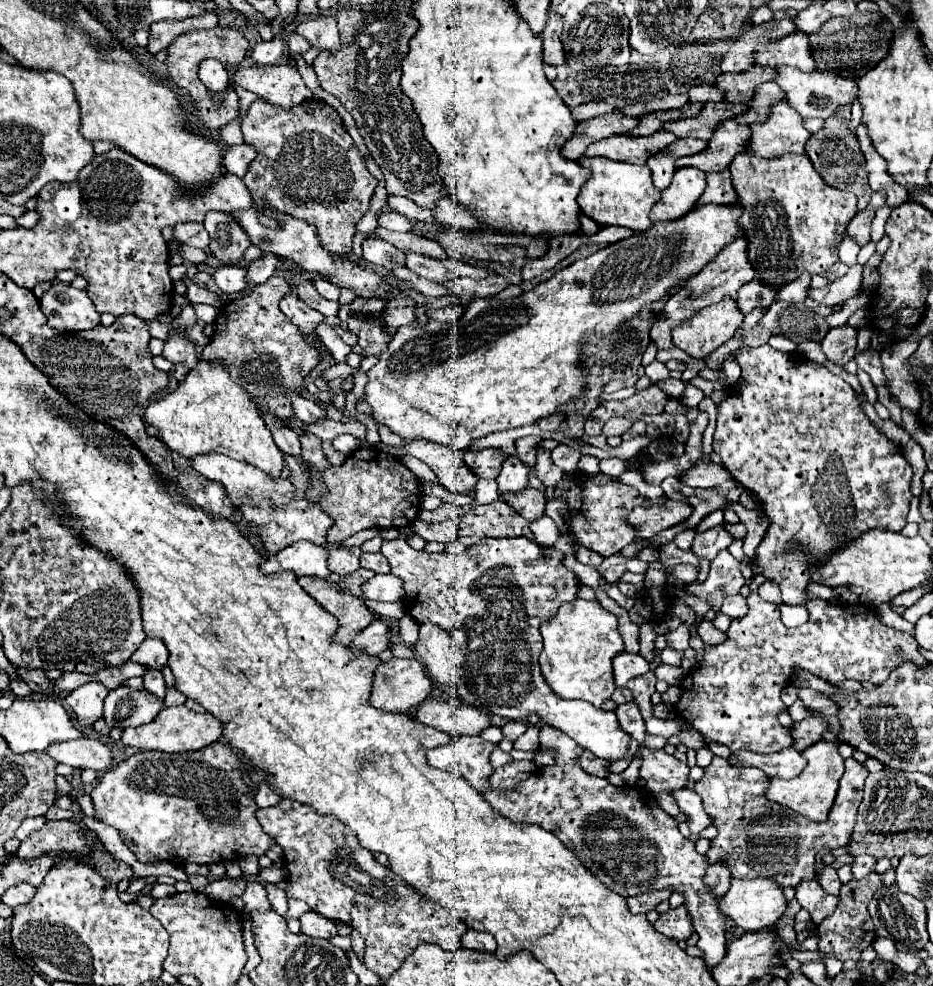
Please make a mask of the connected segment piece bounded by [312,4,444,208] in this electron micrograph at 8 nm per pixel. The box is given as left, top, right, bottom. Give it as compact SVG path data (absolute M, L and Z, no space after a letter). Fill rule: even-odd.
M392 4L388 8L346 8L338 6L334 10L340 32L340 48L336 52L322 50L314 60L314 70L318 74L320 86L334 94L342 106L354 116L356 126L366 142L366 148L372 152L372 158L380 166L386 178L386 192L394 196L406 196L422 208L434 208L434 202L442 198L442 178L438 174L438 158L434 148L428 144L422 132L422 124L412 108L412 100L400 88L400 70L402 60L408 54L410 38L418 30L418 20L402 8L402 4Z

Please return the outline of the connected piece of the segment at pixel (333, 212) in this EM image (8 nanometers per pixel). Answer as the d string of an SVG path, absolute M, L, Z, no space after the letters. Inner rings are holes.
M314 98L290 110L256 100L246 116L240 118L240 128L244 142L258 152L242 178L254 198L254 206L260 212L270 208L304 220L316 228L318 242L332 256L350 254L354 226L368 212L378 182L368 172L340 114Z

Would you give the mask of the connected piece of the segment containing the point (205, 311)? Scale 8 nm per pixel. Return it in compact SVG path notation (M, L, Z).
M196 304L194 306L194 310L196 310L196 316L200 318L200 320L204 320L204 322L214 322L214 318L216 318L216 308L214 306L208 306L208 304Z

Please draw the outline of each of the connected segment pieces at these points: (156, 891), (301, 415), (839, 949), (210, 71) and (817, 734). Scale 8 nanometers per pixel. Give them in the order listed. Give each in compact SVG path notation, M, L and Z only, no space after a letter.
M157 883L155 886L153 886L150 895L154 899L159 899L173 896L174 894L176 894L176 892L177 891L174 885Z
M286 390L286 396L290 398L292 408L294 408L294 414L296 414L296 418L300 422L308 422L310 424L310 422L316 422L316 420L322 420L324 418L324 412L320 410L320 406L316 402L300 398L300 394L294 392L294 390Z
M872 872L872 874L868 874L862 880L852 880L852 882L848 882L848 884L842 886L838 908L834 910L832 916L828 916L818 926L818 930L820 930L818 950L822 954L834 956L838 960L860 960L862 950L876 940L874 924L872 924L872 918L868 914L868 902L872 900L872 896L880 888L884 888L884 882L882 882L882 874L878 874L878 872Z
M208 58L200 64L198 76L212 92L222 92L230 82L224 64L220 60L214 60L214 58Z
M810 716L810 718L802 720L802 722L794 722L794 726L792 726L794 748L800 750L800 752L806 750L808 746L820 742L826 730L828 730L828 724L820 716Z

